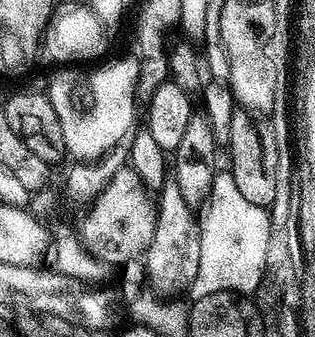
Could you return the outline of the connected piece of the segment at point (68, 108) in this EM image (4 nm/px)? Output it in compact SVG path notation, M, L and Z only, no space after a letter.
M138 56L119 57L116 61L111 61L108 65L100 64L100 69L95 69L86 77L79 67L63 67L60 73L55 73L51 77L51 89L49 96L53 103L53 111L57 111L57 119L61 119L61 131L65 135L65 147L68 154L76 162L96 162L100 157L117 143L123 130L136 124L135 112L135 88L137 87L137 75L139 74Z

